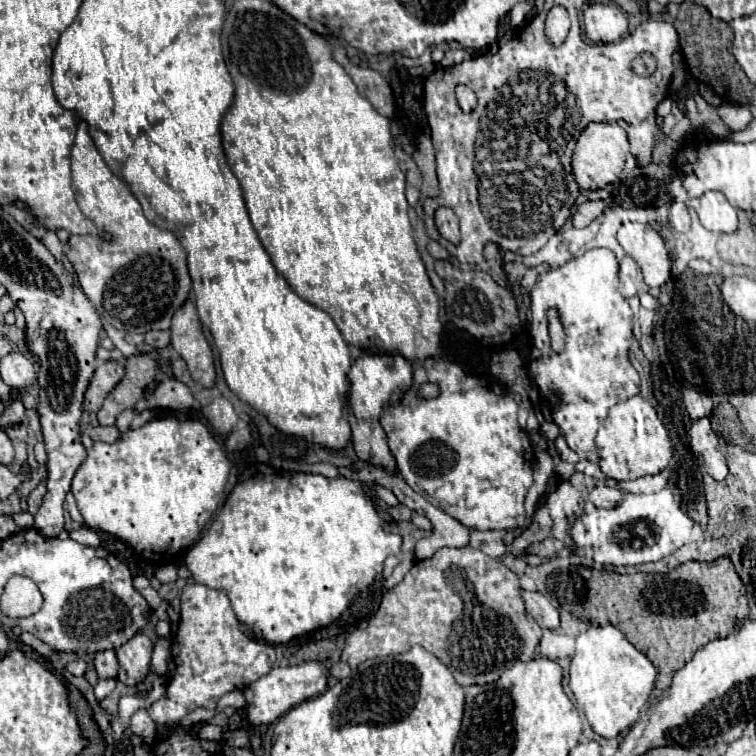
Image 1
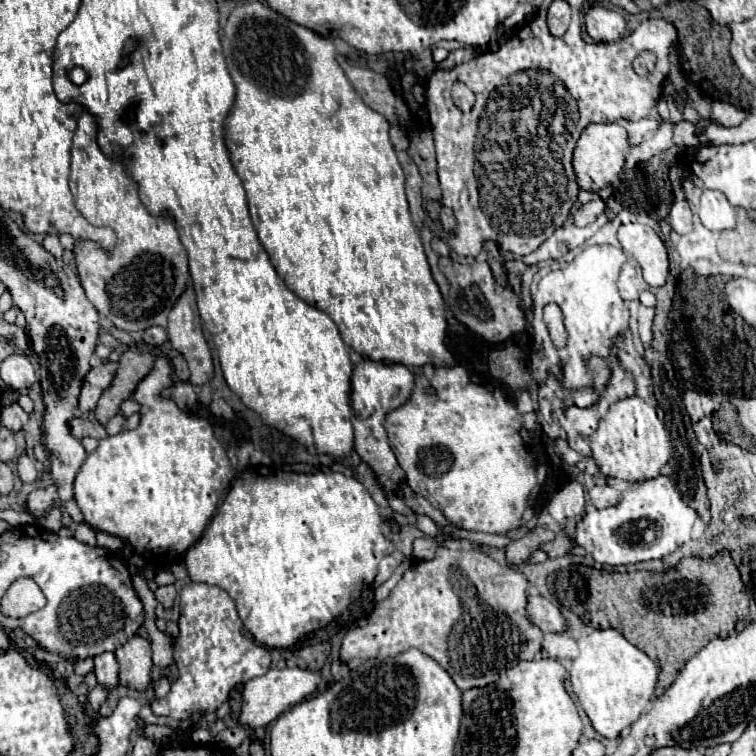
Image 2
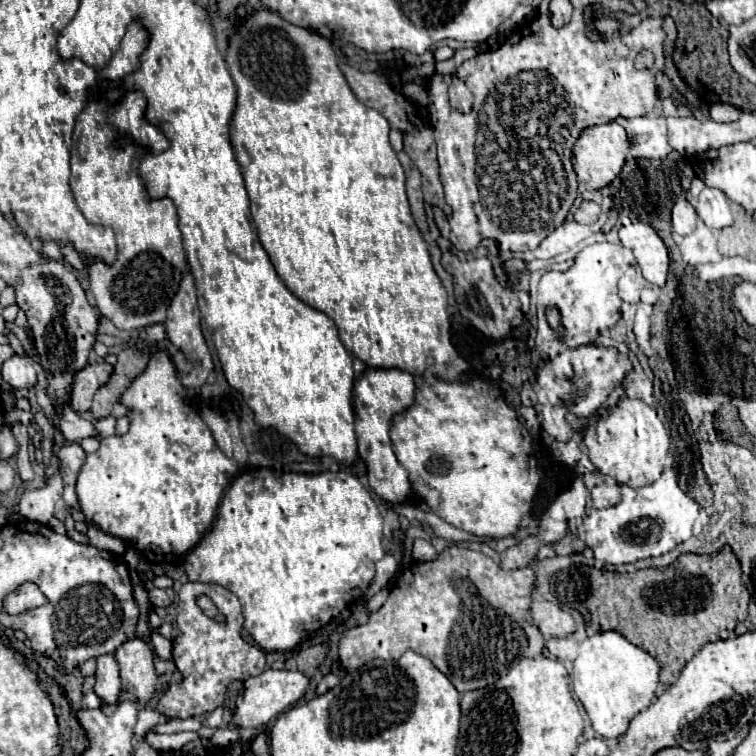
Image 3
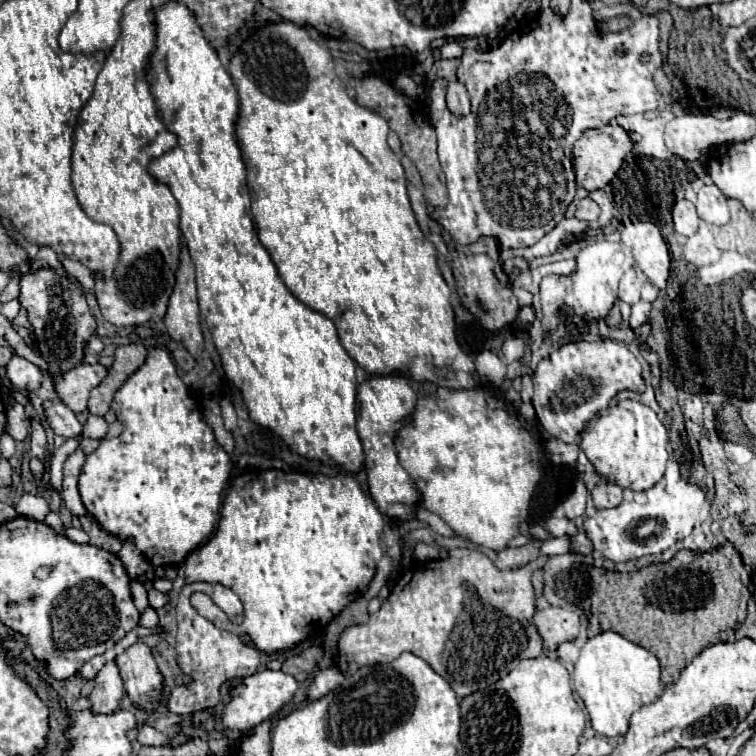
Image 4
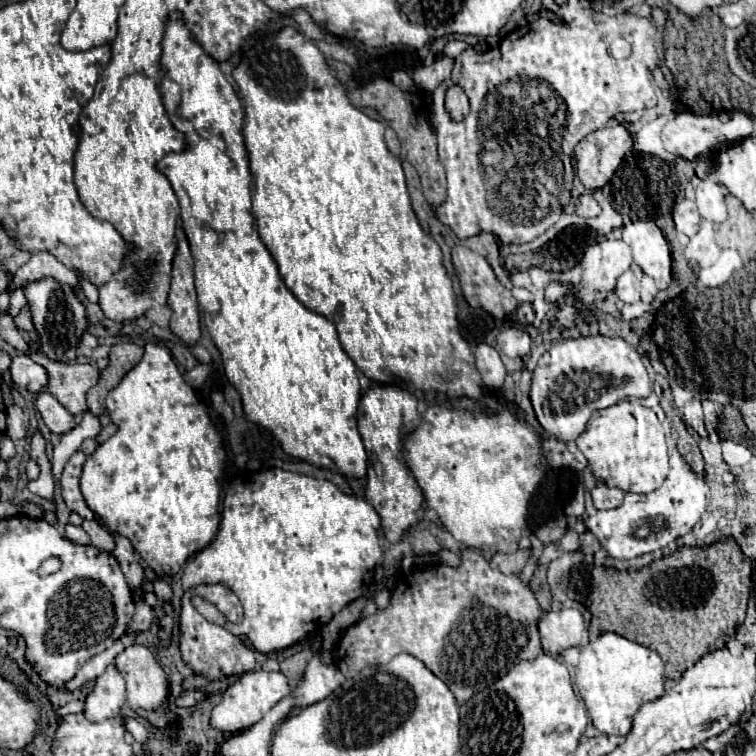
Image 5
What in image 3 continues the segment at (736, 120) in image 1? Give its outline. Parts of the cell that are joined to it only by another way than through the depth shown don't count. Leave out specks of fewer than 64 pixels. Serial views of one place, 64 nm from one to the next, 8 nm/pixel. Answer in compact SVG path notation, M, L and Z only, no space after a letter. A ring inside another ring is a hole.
M712 104L710 106L710 118L716 122L736 122L740 118L742 110L732 104Z

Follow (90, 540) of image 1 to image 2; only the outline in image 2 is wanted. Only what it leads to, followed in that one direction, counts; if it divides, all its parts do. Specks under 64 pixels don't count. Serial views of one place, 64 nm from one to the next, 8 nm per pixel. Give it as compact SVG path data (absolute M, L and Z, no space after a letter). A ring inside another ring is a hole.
M78 524L76 532L74 532L74 538L88 544L88 546L94 546L96 544L96 532L88 526L88 524Z

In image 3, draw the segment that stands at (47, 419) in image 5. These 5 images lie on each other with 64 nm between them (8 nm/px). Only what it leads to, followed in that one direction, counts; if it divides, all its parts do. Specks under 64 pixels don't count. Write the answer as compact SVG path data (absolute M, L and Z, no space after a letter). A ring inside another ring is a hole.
M64 408L64 416L62 420L58 422L58 428L62 432L62 436L66 440L72 440L72 442L80 442L82 438L88 438L88 436L98 436L96 428L92 422L80 418L72 408Z

